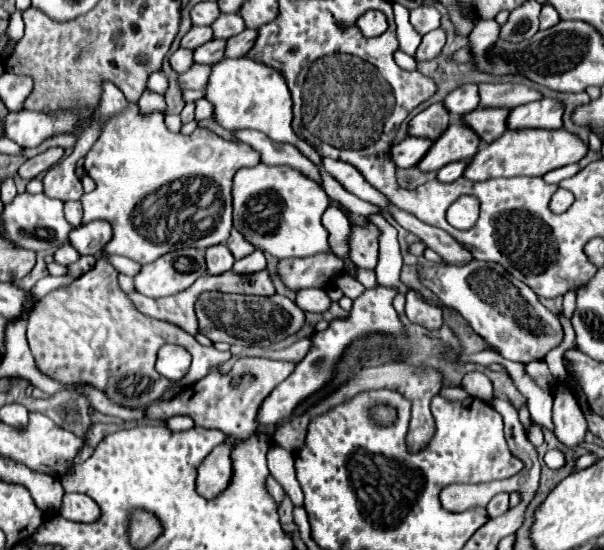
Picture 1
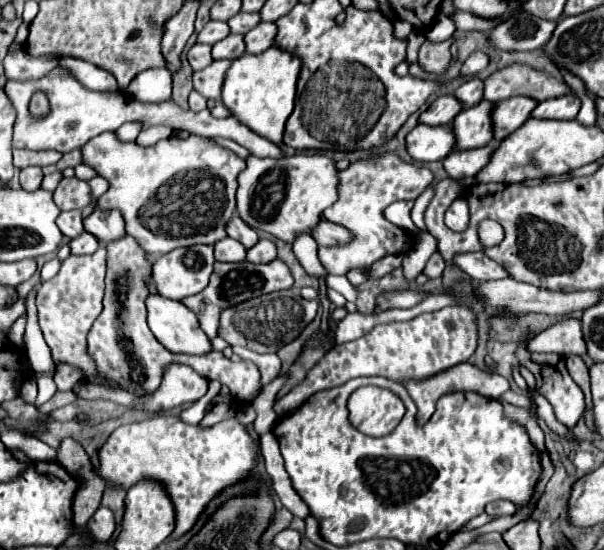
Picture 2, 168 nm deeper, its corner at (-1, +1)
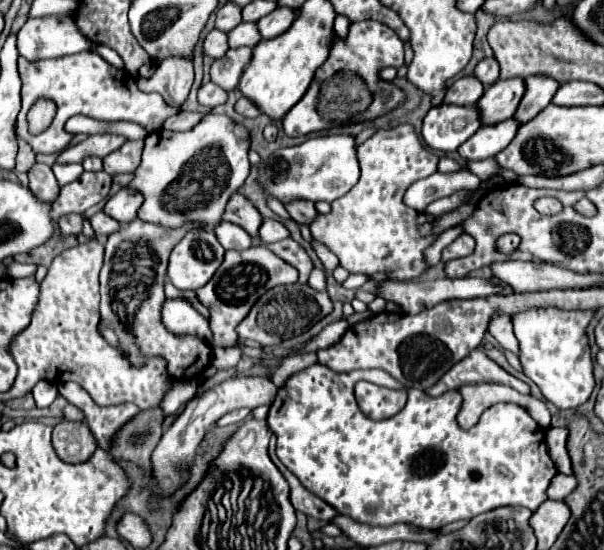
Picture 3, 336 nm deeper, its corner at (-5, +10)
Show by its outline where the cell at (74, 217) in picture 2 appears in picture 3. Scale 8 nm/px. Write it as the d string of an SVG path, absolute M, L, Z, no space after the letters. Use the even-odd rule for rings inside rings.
M67 214L67 216L61 216L57 220L57 224L59 224L59 236L61 238L71 236L71 234L81 234L81 230L83 230L83 216Z

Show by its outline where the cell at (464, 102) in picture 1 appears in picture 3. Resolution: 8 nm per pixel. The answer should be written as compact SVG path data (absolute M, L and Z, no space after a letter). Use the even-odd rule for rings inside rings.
M485 58L477 64L475 68L475 76L485 84L485 86L491 86L493 82L499 80L499 66L497 66L497 60L495 58Z

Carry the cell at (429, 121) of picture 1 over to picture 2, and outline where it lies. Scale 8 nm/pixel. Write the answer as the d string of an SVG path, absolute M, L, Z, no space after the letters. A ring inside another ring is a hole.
M441 95L429 105L429 109L425 109L419 115L419 123L431 125L431 127L449 125L461 109L463 109L461 103L453 95Z

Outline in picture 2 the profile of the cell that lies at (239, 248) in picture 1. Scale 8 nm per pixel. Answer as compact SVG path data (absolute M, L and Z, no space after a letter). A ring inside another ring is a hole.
M235 213L235 215L233 215L233 219L227 223L227 235L229 235L229 237L233 237L235 241L243 243L247 249L251 249L251 247L259 241L257 233L255 233L249 225L245 225L237 213Z

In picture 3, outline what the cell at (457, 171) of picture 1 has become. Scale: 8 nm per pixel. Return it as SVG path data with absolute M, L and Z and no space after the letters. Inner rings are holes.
M507 118L505 122L493 126L481 126L473 138L459 146L459 154L469 160L485 160L499 154L503 148L509 146L513 136L519 130L519 122L515 118Z

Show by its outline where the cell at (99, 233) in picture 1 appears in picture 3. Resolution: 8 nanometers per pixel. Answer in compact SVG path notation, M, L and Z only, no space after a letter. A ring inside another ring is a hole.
M121 188L117 194L113 194L107 204L105 204L105 212L111 218L117 218L121 224L131 222L137 218L137 210L141 208L141 194L137 194L137 190L131 188Z

